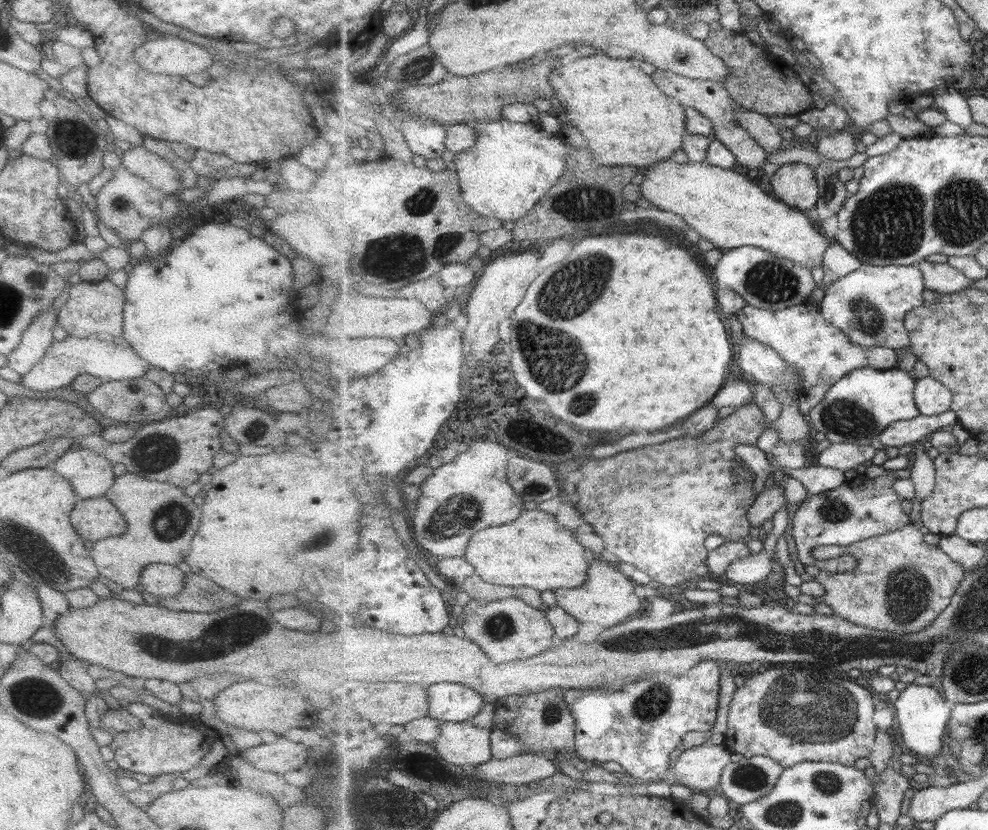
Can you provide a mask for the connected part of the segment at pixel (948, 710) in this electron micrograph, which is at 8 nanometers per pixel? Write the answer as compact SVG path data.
M911 683L902 688L901 696L893 704L904 744L915 756L925 756L928 759L939 758L937 753L943 746L941 736L947 736L947 724L951 720L953 704L937 690L933 690L930 685L917 686Z

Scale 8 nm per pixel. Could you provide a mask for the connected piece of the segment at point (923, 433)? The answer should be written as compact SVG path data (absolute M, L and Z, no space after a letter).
M953 410L940 415L921 415L911 420L895 422L883 432L878 444L896 446L897 448L905 446L905 444L914 446L920 442L927 442L928 437L932 433L939 431L939 428L955 426L959 422L958 414Z

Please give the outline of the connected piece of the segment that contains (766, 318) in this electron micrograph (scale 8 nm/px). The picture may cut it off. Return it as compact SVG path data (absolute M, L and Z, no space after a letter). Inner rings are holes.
M809 303L799 304L791 308L785 308L779 311L763 310L751 305L747 305L737 313L738 320L742 323L743 333L755 340L762 342L774 348L787 361L791 368L795 367L796 371L802 376L803 384L801 389L796 384L784 384L784 389L795 391L802 394L804 390L810 389L812 386L829 383L833 386L839 382L846 374L853 372L855 369L873 365L876 369L895 369L898 365L898 352L891 348L874 347L871 349L863 349L859 345L855 345L850 338L835 325L831 324L824 316L819 308L815 308Z

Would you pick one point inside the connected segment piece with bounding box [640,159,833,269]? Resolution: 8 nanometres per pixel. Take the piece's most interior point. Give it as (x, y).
(725, 206)

